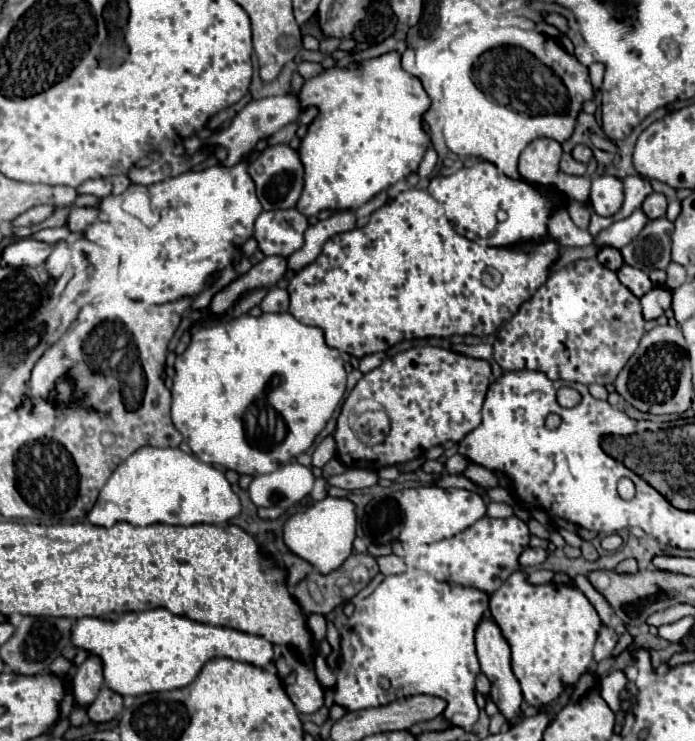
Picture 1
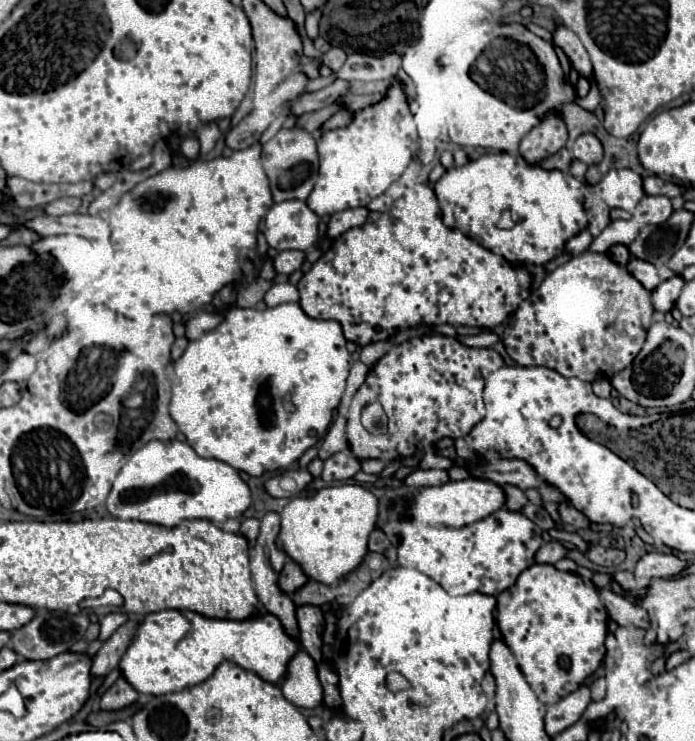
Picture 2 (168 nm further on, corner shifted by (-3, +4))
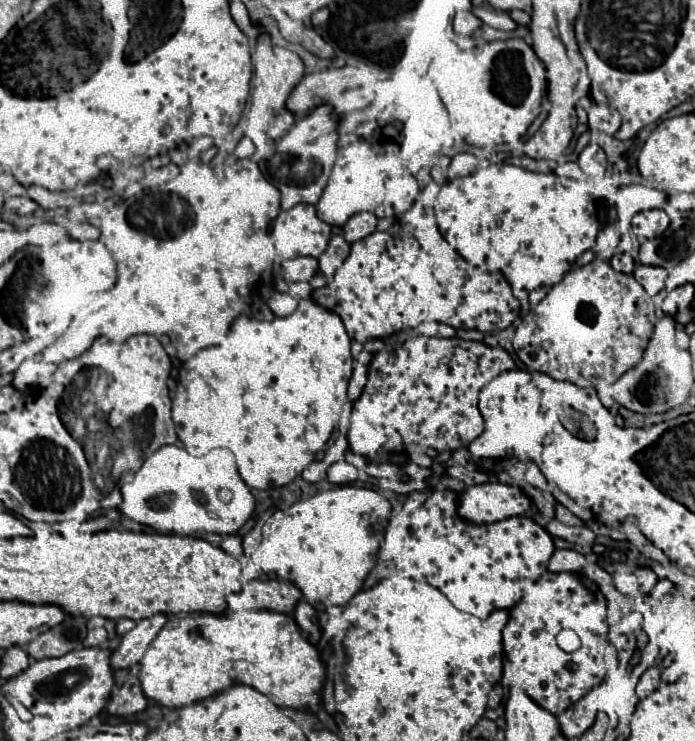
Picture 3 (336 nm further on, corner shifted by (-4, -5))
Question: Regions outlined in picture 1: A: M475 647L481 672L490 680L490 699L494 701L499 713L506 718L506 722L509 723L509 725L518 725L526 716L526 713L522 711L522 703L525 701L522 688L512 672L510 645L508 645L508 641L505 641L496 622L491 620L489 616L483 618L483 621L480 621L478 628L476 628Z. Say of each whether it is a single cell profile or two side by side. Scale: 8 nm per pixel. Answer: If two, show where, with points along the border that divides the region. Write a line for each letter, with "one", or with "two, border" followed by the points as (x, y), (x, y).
A: one

